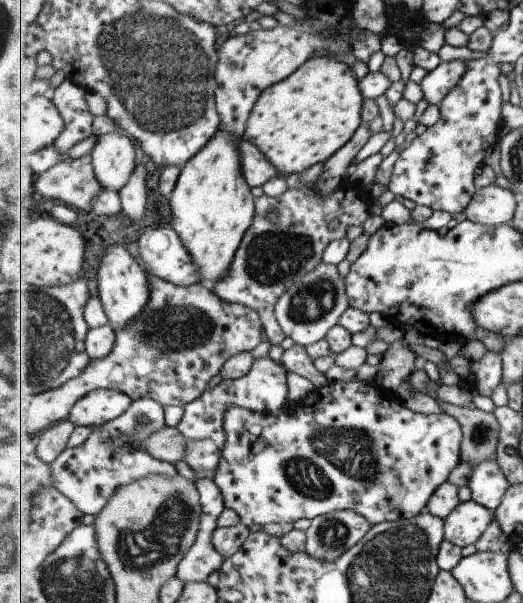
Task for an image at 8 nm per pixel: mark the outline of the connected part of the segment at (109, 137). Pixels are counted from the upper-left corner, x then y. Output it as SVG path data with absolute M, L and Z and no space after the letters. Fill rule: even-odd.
M116 131L100 135L91 156L102 186L118 192L128 185L138 158L134 142Z

